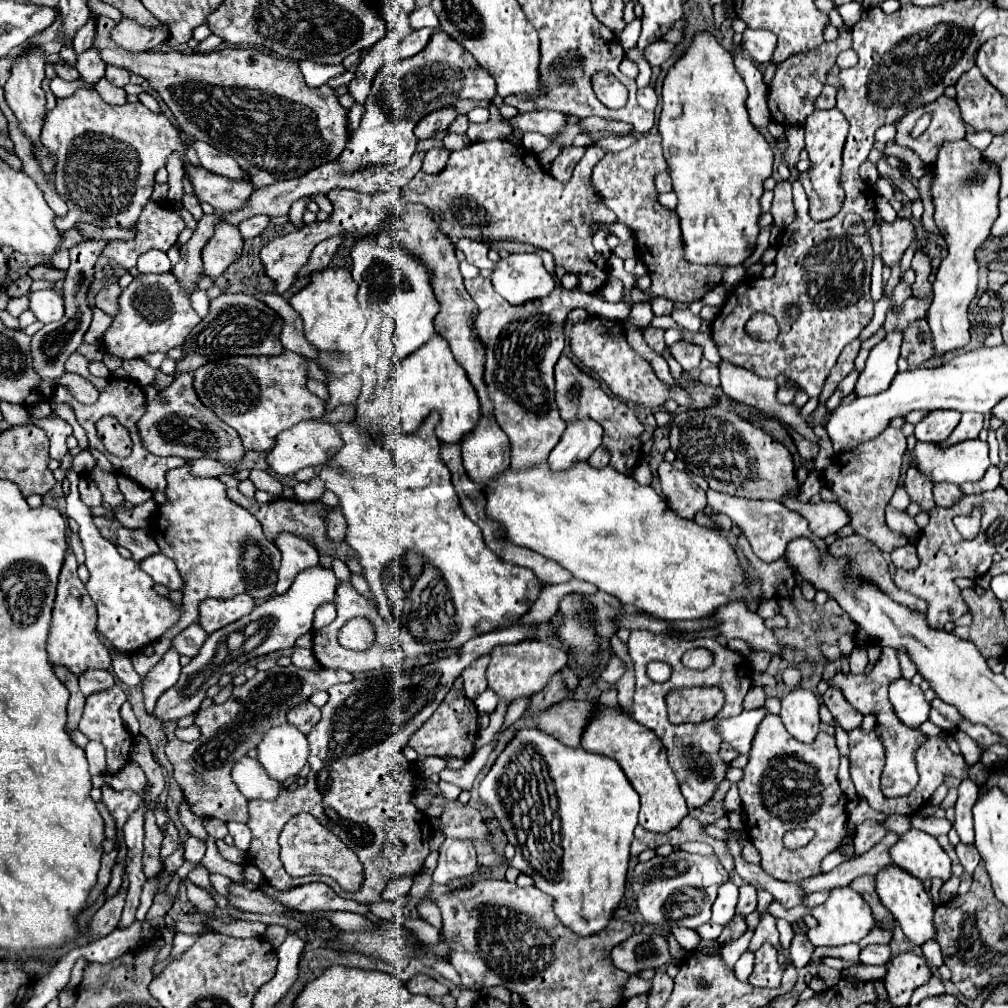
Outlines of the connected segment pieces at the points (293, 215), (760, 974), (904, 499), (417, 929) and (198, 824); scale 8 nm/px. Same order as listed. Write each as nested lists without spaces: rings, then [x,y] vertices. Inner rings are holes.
[[[312,195],[306,196],[306,198],[300,198],[300,200],[296,200],[292,204],[292,208],[290,208],[290,222],[294,222],[296,226],[302,226],[302,214],[306,210],[306,204],[312,200],[311,197]]]
[[[764,942],[762,950],[756,950],[754,956],[756,956],[754,972],[750,974],[748,982],[760,988],[778,988],[782,982],[782,968],[776,958],[776,948]]]
[[[898,486],[898,490],[894,492],[894,496],[890,498],[890,506],[894,506],[896,510],[906,510],[910,504],[910,496],[906,492],[904,486]]]
[[[407,918],[404,925],[412,930],[425,944],[438,944],[440,930],[434,928],[421,918]]]
[[[184,800],[182,806],[178,808],[178,818],[180,818],[180,822],[182,822],[183,826],[192,836],[200,838],[202,842],[208,840],[208,834],[203,826],[203,819],[196,816],[194,812],[190,810],[190,806],[188,806],[186,800]]]

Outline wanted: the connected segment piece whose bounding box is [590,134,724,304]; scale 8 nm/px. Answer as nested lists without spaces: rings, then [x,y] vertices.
[[[644,134],[638,138],[636,144],[632,144],[630,148],[626,150],[620,150],[620,152],[608,152],[604,156],[604,160],[600,160],[594,170],[592,170],[592,178],[590,178],[590,184],[592,184],[592,190],[598,194],[598,198],[602,200],[602,204],[606,208],[610,208],[616,216],[618,216],[618,222],[630,226],[630,230],[634,232],[636,236],[636,248],[638,248],[638,258],[644,260],[646,268],[648,268],[648,274],[652,278],[652,284],[650,288],[642,294],[642,300],[652,300],[652,298],[668,298],[672,302],[684,302],[684,304],[690,304],[690,302],[696,302],[696,300],[702,300],[706,296],[708,290],[712,290],[714,286],[720,284],[722,280],[722,272],[724,268],[716,268],[716,266],[694,266],[694,264],[688,264],[684,260],[684,244],[680,244],[680,220],[676,216],[674,210],[668,210],[664,206],[658,204],[656,196],[656,188],[654,188],[654,176],[658,172],[664,172],[666,170],[666,160],[662,156],[662,144],[660,144],[660,136],[658,134]]]

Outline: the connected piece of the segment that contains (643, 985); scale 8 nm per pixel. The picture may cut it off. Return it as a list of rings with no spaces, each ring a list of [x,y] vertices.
[[[630,976],[630,980],[628,980],[628,984],[626,984],[626,988],[624,988],[624,998],[626,1000],[630,1000],[632,996],[636,996],[636,994],[642,994],[642,992],[648,992],[650,990],[650,980],[642,980],[640,976]]]

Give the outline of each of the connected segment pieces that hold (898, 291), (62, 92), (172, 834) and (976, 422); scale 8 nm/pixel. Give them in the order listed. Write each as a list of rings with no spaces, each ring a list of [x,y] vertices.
[[[898,282],[892,290],[892,306],[900,308],[908,298],[912,298],[912,286],[908,282]]]
[[[58,76],[50,82],[50,88],[52,88],[54,96],[58,96],[58,98],[72,96],[72,94],[76,92],[76,88],[88,88],[88,90],[94,90],[94,86],[92,86],[92,84],[88,84],[88,82],[82,82],[82,80],[76,80],[76,82],[66,82],[66,80],[58,78]]]
[[[168,820],[168,836],[162,840],[162,850],[160,850],[162,862],[164,862],[164,858],[166,858],[168,854],[172,854],[176,848],[178,848],[178,830],[176,830],[176,826],[172,824],[172,820]]]
[[[962,414],[960,424],[954,428],[954,432],[948,436],[948,440],[944,440],[944,444],[940,444],[940,448],[948,448],[952,444],[978,438],[982,426],[984,426],[984,414]]]

